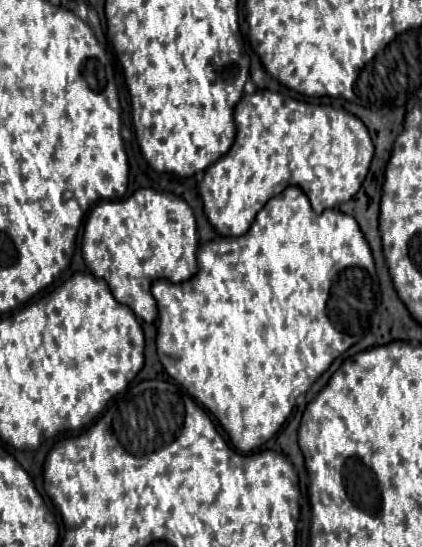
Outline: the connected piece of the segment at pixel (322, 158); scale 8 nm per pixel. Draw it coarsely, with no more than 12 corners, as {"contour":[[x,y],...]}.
{"contour":[[270,90],[234,108],[204,212],[246,234],[288,186],[316,214],[362,186],[360,118]]}

